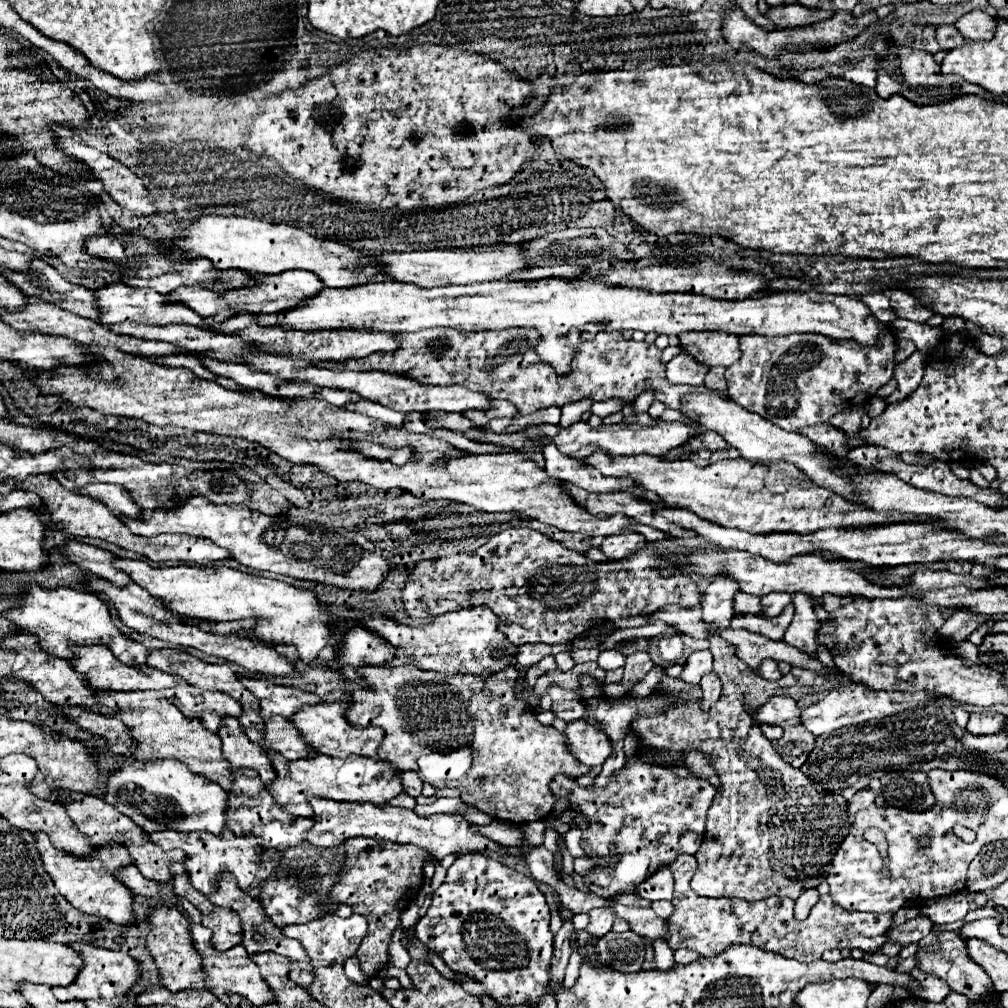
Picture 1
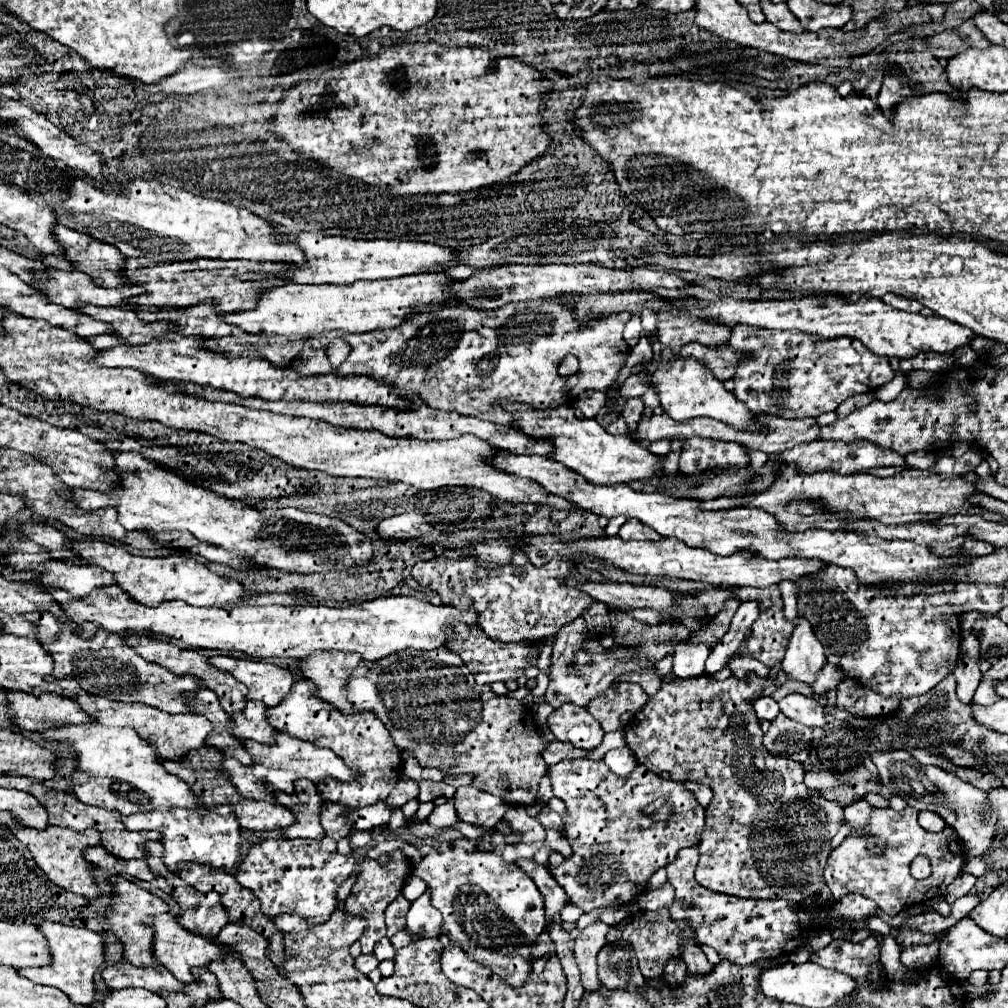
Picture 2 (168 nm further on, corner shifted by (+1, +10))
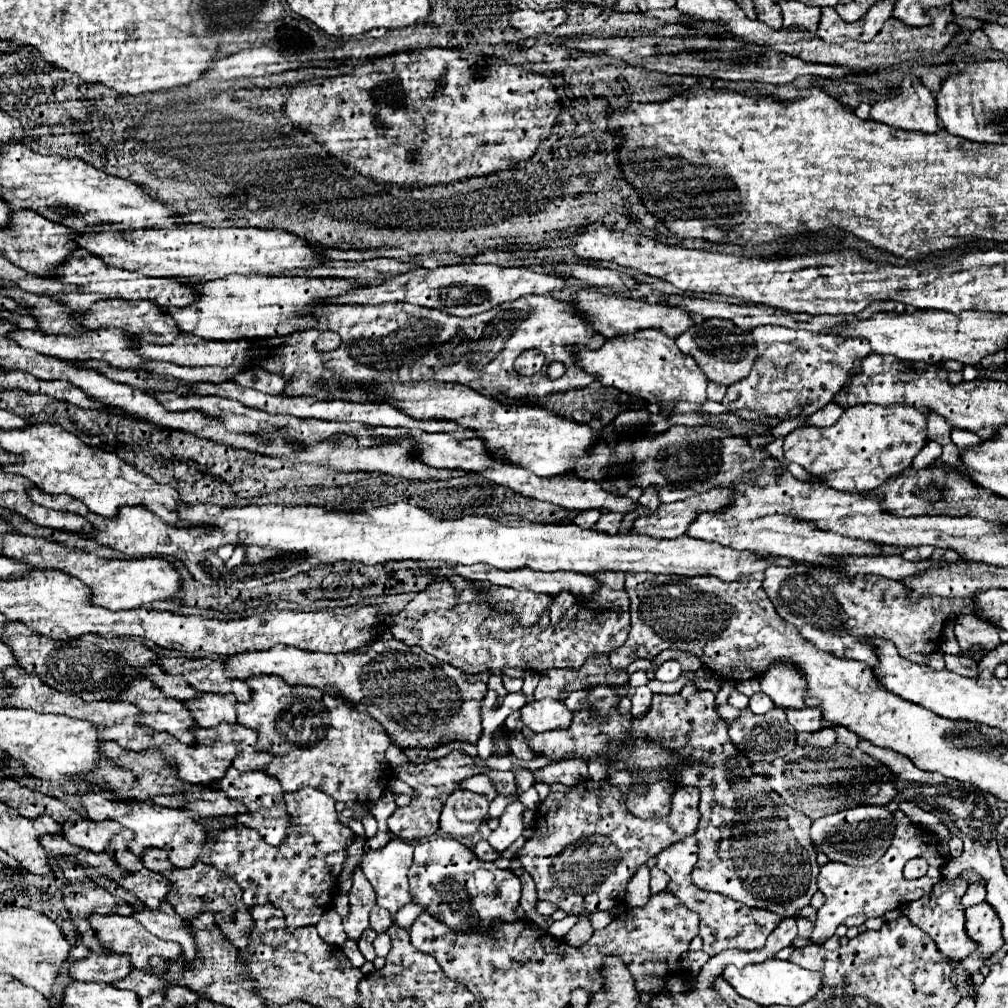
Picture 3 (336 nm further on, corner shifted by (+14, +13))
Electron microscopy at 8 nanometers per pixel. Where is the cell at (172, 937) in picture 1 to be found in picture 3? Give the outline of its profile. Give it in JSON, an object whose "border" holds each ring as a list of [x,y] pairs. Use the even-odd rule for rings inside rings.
{"border":[[[58,861],[58,865],[62,867],[66,879],[68,879],[68,885],[64,887],[64,901],[66,901],[66,909],[70,911],[72,915],[72,921],[74,921],[74,927],[76,931],[82,935],[84,939],[84,945],[94,951],[94,953],[110,953],[106,951],[100,943],[98,943],[98,935],[94,935],[92,927],[90,927],[90,919],[88,915],[100,914],[118,914],[122,916],[130,916],[134,913],[134,907],[122,899],[116,901],[116,897],[112,893],[108,893],[106,889],[102,889],[98,883],[90,881],[90,877],[86,877],[86,869],[82,865],[74,865],[74,863],[68,863],[68,861]]]}

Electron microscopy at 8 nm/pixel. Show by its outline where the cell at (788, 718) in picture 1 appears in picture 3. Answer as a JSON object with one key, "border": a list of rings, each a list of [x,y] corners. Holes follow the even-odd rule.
{"border":[[[804,707],[802,711],[786,711],[786,715],[798,733],[802,731],[812,733],[822,729],[822,713],[818,707]]]}

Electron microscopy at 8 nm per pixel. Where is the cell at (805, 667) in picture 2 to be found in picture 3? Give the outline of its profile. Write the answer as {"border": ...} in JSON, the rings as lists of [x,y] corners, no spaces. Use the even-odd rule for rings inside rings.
{"border":[[[772,663],[766,673],[760,677],[762,691],[772,697],[776,707],[792,707],[800,709],[804,707],[804,695],[806,695],[806,675],[794,667],[794,663]]]}

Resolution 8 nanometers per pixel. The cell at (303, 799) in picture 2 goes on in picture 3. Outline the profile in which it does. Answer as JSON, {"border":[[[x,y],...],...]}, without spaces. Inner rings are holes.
{"border":[[[230,767],[230,771],[214,787],[222,789],[228,797],[238,799],[248,807],[248,813],[238,815],[236,821],[242,823],[244,827],[256,829],[266,843],[278,845],[286,837],[286,831],[290,829],[290,815],[286,815],[284,791],[282,791],[282,785],[278,783],[278,779],[274,779],[272,775],[264,775],[264,771],[242,773],[242,771],[234,771],[234,767]]]}

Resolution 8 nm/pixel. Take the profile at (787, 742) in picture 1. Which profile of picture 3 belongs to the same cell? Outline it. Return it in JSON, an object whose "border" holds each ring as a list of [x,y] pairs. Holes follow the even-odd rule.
{"border":[[[774,707],[772,711],[768,711],[764,715],[756,715],[750,709],[744,709],[740,719],[730,725],[728,735],[734,741],[734,745],[750,761],[770,761],[774,757],[782,757],[782,755],[790,753],[796,747],[796,731],[794,731],[794,727],[790,727],[782,707]]]}

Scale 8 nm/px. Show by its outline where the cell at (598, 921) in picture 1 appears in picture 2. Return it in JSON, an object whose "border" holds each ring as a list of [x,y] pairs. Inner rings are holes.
{"border":[[[593,922],[575,938],[575,960],[581,970],[581,984],[585,992],[595,992],[601,986],[597,976],[597,952],[603,948],[609,926]]]}

